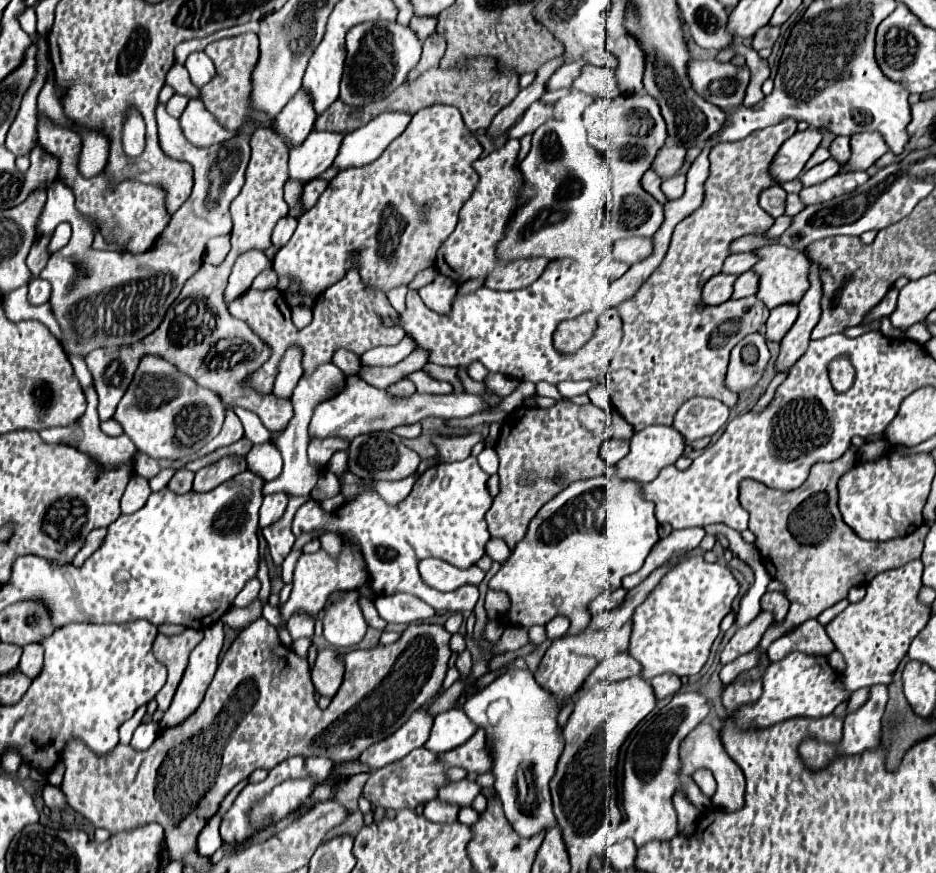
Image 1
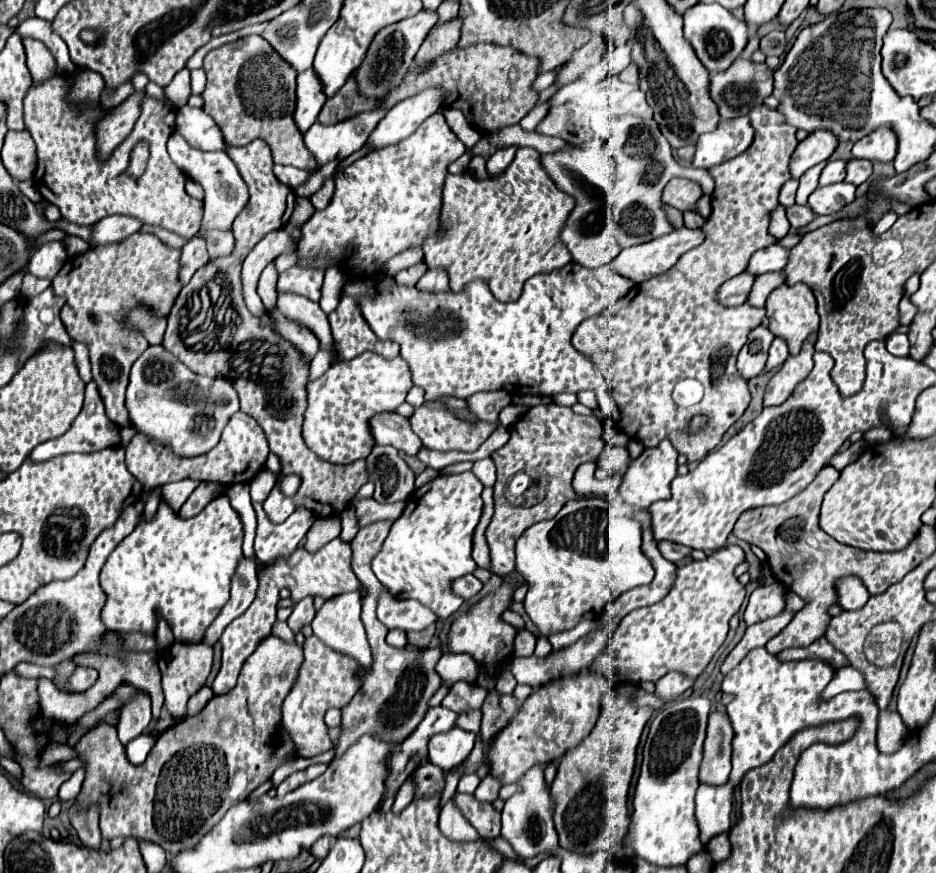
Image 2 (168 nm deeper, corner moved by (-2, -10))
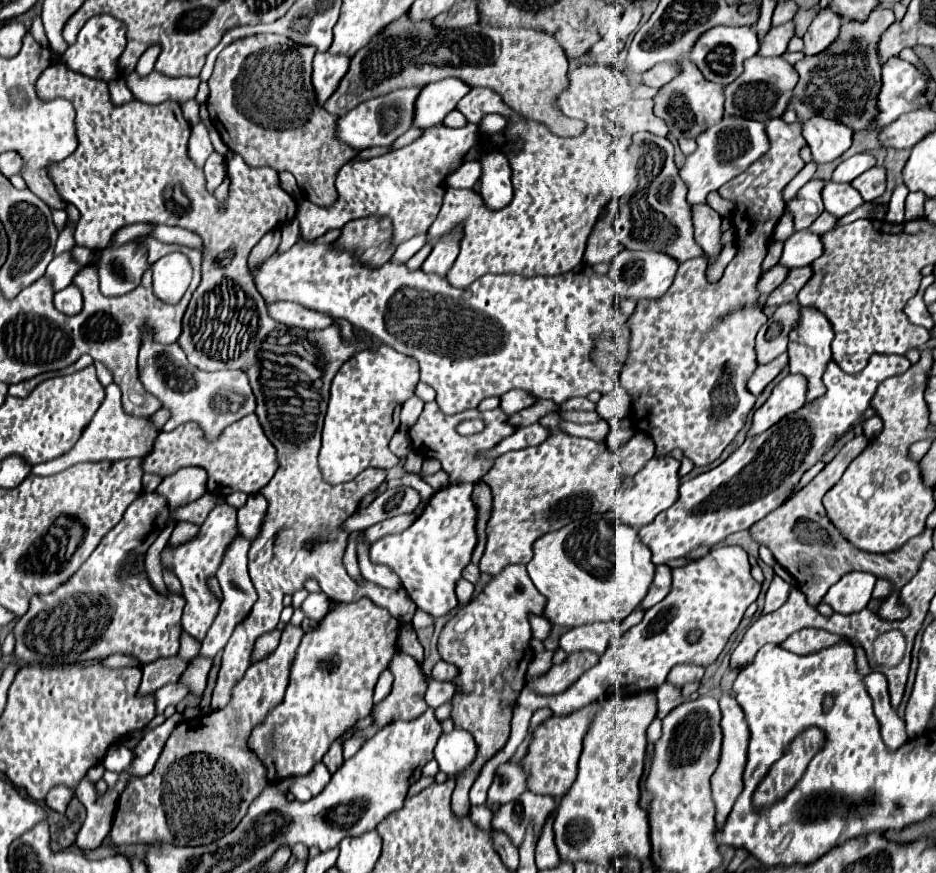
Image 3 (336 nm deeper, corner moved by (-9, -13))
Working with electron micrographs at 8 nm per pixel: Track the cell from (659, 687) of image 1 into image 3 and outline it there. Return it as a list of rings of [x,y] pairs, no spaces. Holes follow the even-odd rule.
[[[682,663],[668,673],[668,683],[682,687],[688,681],[700,681],[702,675],[704,675],[704,667],[698,667],[694,663]]]

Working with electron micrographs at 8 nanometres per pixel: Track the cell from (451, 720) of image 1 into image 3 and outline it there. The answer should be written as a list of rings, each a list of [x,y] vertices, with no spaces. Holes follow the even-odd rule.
[[[454,729],[448,735],[444,733],[444,735],[440,735],[440,739],[436,743],[434,757],[440,765],[440,771],[444,771],[446,775],[454,775],[454,773],[466,769],[474,761],[474,757],[476,757],[474,737],[460,729]]]

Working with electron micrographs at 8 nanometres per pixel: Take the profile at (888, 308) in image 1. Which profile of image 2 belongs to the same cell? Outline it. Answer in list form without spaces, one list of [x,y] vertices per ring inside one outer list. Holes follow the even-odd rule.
[[[903,298],[899,302],[899,322],[901,322],[901,326],[909,326],[913,316],[915,316],[915,306],[911,306],[909,298]]]

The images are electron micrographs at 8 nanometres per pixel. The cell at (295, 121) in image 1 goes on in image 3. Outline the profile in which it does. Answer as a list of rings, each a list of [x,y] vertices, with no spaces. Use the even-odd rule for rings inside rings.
[[[330,51],[316,53],[312,83],[314,83],[320,105],[324,105],[326,99],[336,91],[340,79],[348,71],[348,63],[350,63],[348,55],[334,55]]]

